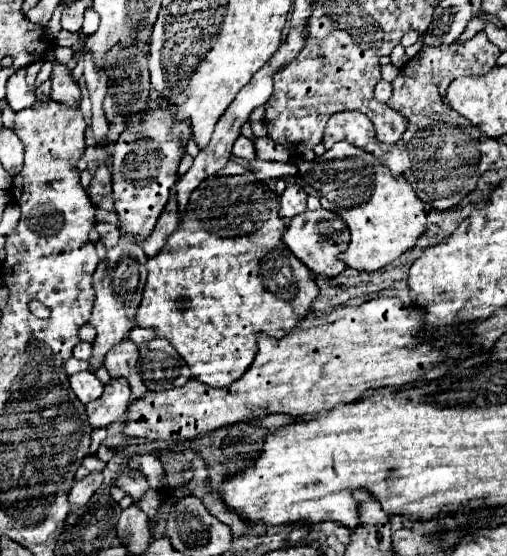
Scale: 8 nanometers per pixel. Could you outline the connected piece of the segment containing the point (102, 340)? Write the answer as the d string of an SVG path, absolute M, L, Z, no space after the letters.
M130 234L120 236L118 246L110 248L108 258L98 264L94 272L96 302L94 302L94 310L90 316L90 324L96 328L98 336L94 340L92 358L88 360L90 372L96 372L104 364L104 356L108 354L108 350L120 344L124 338L128 338L130 330L136 326L134 318L136 318L136 310L140 306L140 298L144 292L144 282L148 276L148 270L144 264L146 264L146 254L142 252L140 244L136 244Z

